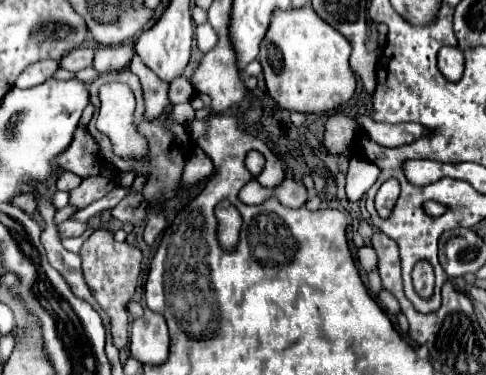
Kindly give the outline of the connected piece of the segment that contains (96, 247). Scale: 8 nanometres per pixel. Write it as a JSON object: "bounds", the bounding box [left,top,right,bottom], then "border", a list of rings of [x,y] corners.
{"bounds":[80,228,142,350],"border":[[[98,228],[82,244],[80,256],[82,256],[84,280],[86,280],[92,296],[100,304],[100,308],[108,316],[112,316],[112,342],[118,350],[122,350],[128,344],[128,310],[126,310],[126,306],[136,292],[140,264],[142,264],[142,252],[136,246],[130,246],[128,242],[116,242],[112,230]]]}

